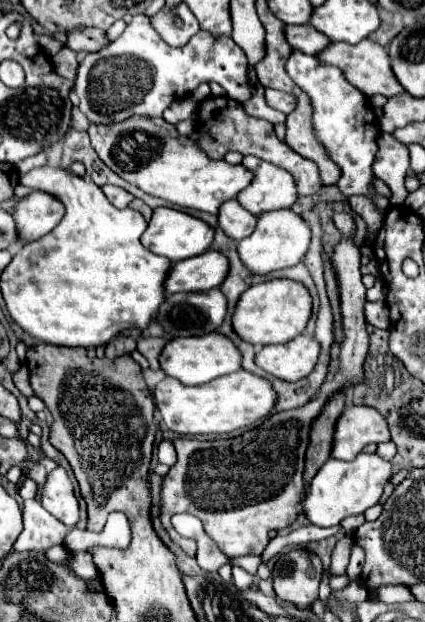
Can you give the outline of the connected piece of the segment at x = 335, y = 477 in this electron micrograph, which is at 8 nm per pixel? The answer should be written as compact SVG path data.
M360 453L354 461L340 461L340 459L328 459L312 483L306 489L306 495L300 503L302 513L312 525L318 527L334 527L340 525L344 517L364 513L368 507L376 505L380 501L382 489L386 481L392 477L392 465L384 459L368 453Z

